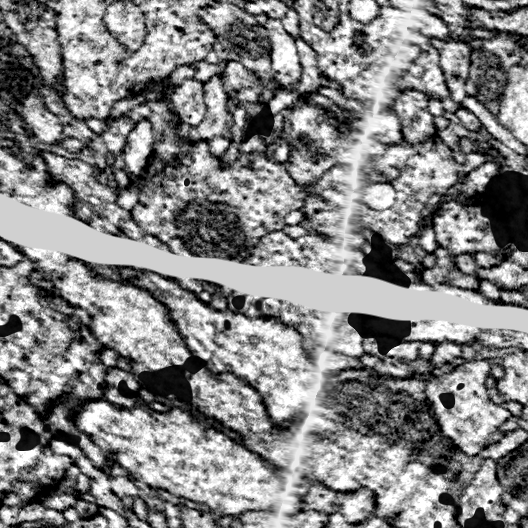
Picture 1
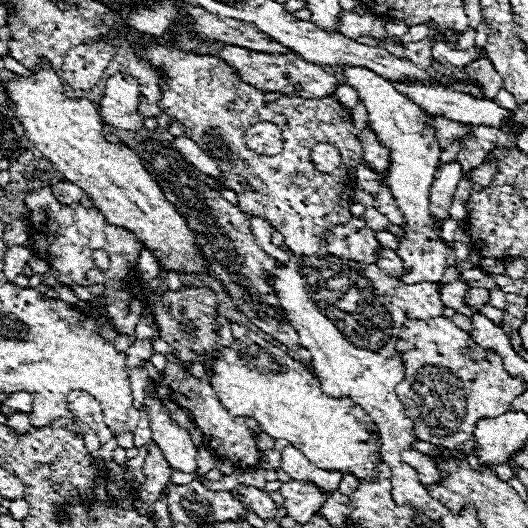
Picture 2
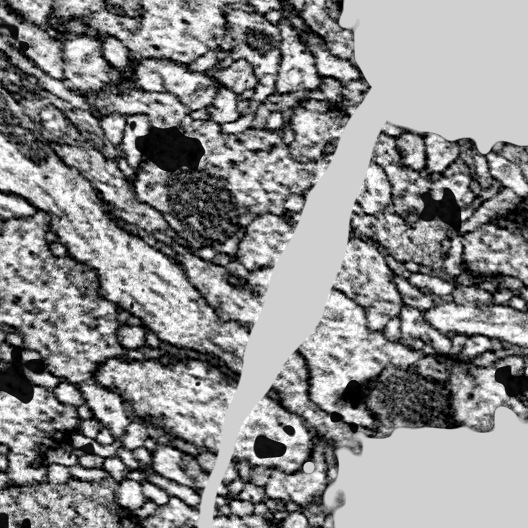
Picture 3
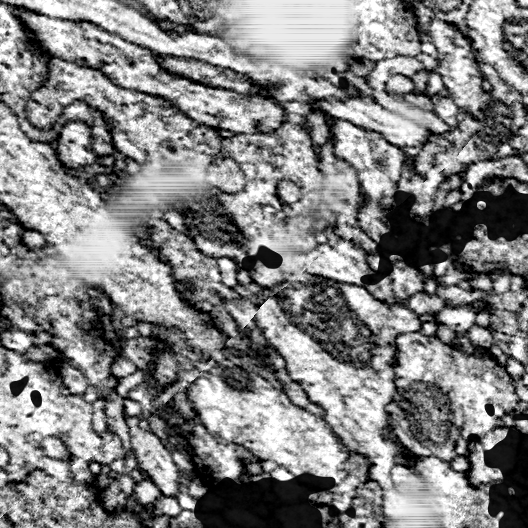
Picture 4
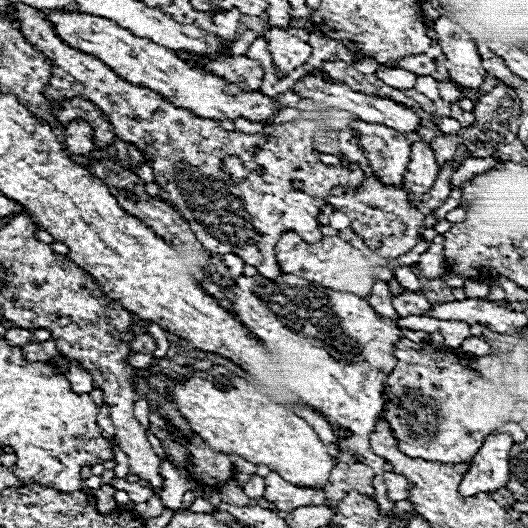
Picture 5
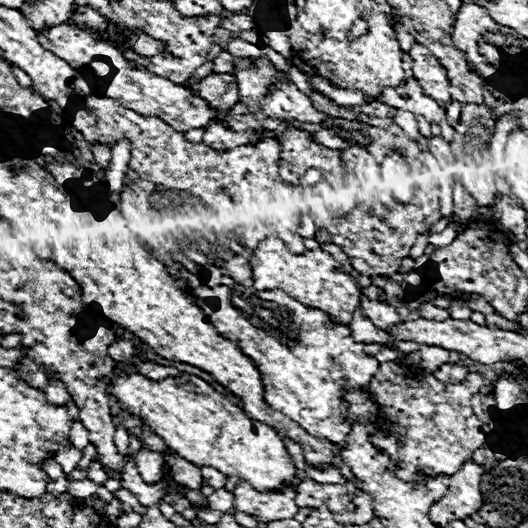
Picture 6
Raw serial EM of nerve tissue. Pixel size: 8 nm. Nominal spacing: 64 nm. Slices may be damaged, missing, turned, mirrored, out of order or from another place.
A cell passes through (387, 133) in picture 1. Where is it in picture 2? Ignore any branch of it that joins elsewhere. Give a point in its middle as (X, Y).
(400, 124)

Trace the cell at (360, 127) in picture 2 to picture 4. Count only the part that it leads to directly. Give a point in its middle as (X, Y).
(320, 130)

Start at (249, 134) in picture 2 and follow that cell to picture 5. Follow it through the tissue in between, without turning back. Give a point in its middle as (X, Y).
(232, 166)

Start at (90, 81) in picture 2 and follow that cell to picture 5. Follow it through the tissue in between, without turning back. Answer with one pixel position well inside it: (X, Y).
(185, 152)

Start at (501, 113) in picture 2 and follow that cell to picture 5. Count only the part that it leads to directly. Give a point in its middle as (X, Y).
(373, 109)

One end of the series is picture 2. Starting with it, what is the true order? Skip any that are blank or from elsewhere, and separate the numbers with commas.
2, 4, 5, 6, 3, 1

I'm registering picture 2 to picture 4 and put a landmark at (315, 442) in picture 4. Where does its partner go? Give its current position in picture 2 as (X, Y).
(326, 421)

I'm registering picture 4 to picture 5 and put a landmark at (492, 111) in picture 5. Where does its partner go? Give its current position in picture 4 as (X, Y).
(485, 117)

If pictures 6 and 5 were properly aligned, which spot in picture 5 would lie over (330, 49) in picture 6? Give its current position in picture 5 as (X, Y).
(356, 29)

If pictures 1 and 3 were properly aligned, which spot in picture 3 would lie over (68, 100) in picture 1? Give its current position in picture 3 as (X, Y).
(62, 83)

